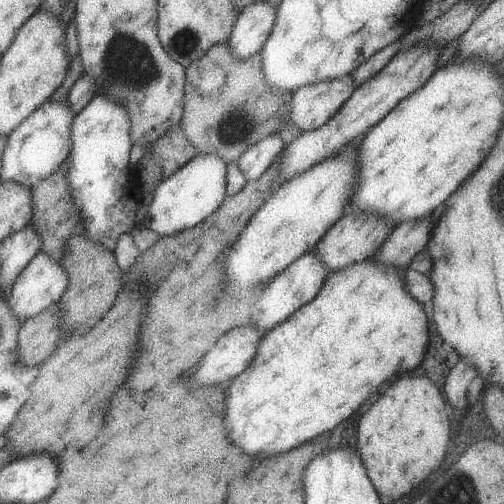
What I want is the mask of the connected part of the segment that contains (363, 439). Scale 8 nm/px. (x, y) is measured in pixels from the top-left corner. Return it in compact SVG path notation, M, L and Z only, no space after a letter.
M402 376L388 386L380 400L362 416L358 424L358 450L368 478L386 502L410 494L446 458L450 444L451 418L438 388L426 376Z

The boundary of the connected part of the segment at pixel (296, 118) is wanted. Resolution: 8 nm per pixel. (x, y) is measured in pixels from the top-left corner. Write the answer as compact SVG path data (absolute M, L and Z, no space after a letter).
M344 75L329 81L320 81L297 88L291 100L291 120L300 129L313 131L326 124L354 94L358 88L352 75Z

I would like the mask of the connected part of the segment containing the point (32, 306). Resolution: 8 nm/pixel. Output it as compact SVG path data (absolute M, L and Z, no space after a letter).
M39 251L18 275L16 282L11 286L10 298L7 301L11 304L11 312L15 317L24 322L27 318L40 314L50 305L58 303L68 286L69 274L63 262L49 256L47 252Z

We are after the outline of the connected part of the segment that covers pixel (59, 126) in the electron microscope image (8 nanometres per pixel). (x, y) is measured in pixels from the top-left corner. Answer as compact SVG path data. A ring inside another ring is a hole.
M52 98L44 101L9 134L1 163L1 182L14 181L32 188L58 170L69 158L73 145L71 128L77 114L67 102L68 100Z

